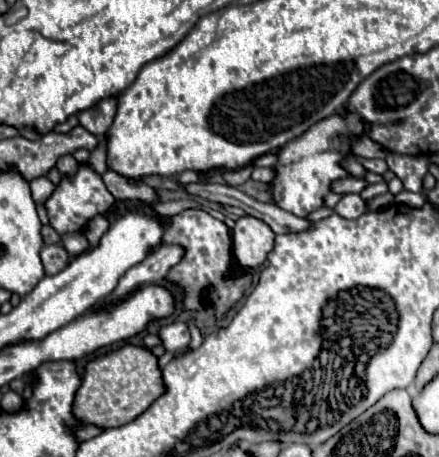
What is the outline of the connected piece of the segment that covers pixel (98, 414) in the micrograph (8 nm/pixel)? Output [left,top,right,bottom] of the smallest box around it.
[73,345,163,429]

